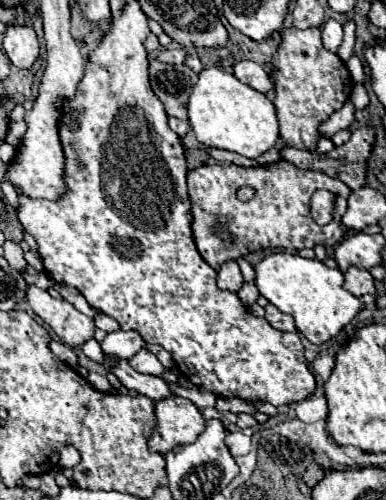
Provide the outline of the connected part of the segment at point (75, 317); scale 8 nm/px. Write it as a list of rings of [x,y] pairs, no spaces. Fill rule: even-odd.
[[[35,284],[27,286],[27,302],[31,310],[53,328],[67,346],[83,346],[95,334],[95,322],[73,308],[67,300],[51,296]]]

